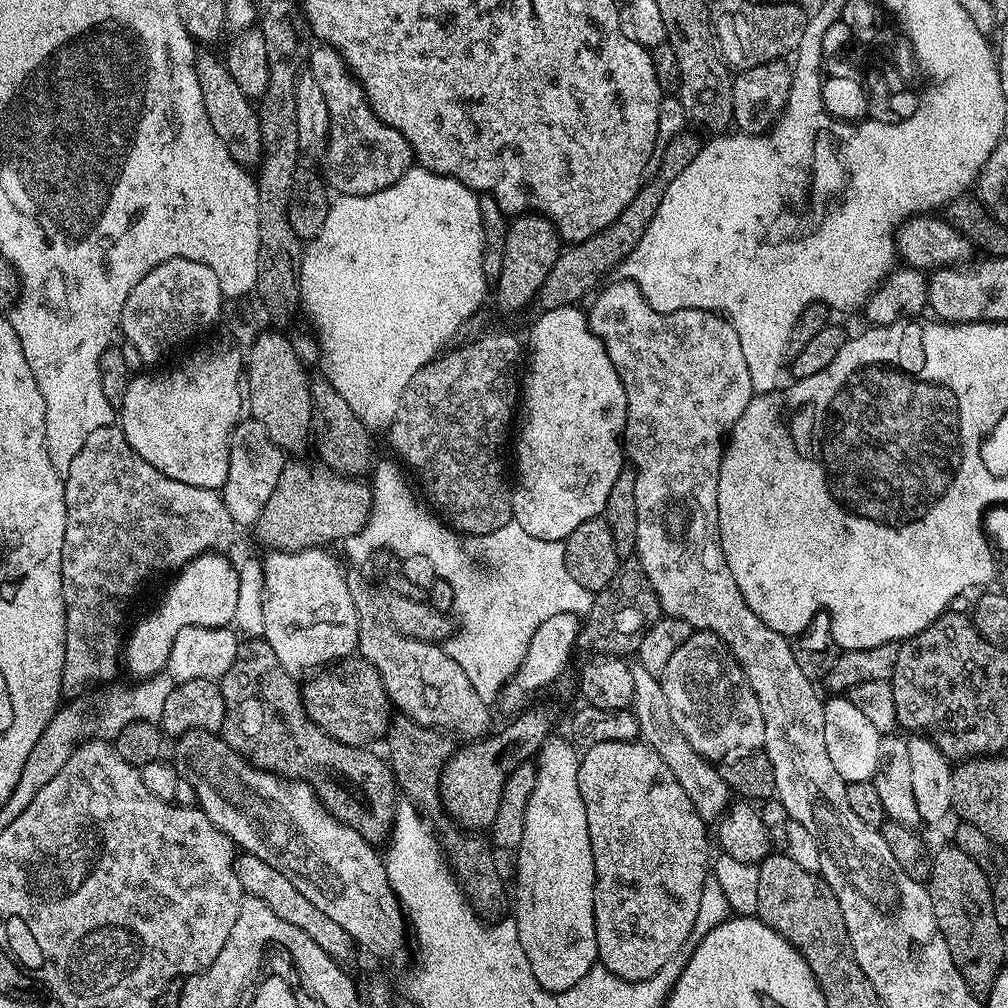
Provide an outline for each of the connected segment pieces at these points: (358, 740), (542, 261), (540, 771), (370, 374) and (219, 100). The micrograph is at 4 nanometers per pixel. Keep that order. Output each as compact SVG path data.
M363 662L357 664L357 668L332 666L327 670L317 671L311 677L313 680L308 685L303 685L304 709L321 730L338 742L372 746L379 736L381 739L387 733L390 723L390 699L375 666Z
M525 212L513 219L508 226L506 246L502 254L502 274L494 281L494 296L508 312L516 312L540 295L540 287L550 274L550 266L558 262L562 241L558 230L538 212Z
M553 734L544 741L536 755L535 782L525 808L522 840L515 853L516 904L512 914L518 926L518 938L535 980L544 991L553 994L563 994L576 987L599 959L593 908L596 875L586 810L578 789L579 757L575 745L563 735Z
M413 166L394 182L394 186L386 186L386 190L378 190L374 194L365 196L341 196L337 195L331 201L326 214L326 226L312 240L307 241L304 249L304 257L300 260L300 278L298 281L298 300L310 319L316 323L316 336L320 339L320 352L324 355L323 375L346 398L346 406L358 414L358 418L370 430L376 428L387 429L392 419L398 414L398 406L402 402L402 394L406 386L410 386L410 378L422 370L431 360L445 349L444 343L463 329L468 320L477 315L476 311L484 304L484 295L489 295L490 281L488 275L482 270L484 261L484 223L480 213L480 197L467 188L462 182L458 182L449 176L434 174L430 170Z
M201 51L196 57L198 86L202 90L202 106L206 106L206 118L210 118L214 134L222 138L222 146L230 150L234 162L249 170L255 169L262 154L262 130L257 105L246 94L242 94L242 90L238 90L238 82L234 82L227 63L208 52L211 51Z

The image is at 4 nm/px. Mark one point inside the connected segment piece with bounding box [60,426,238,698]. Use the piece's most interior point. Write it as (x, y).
(125, 521)

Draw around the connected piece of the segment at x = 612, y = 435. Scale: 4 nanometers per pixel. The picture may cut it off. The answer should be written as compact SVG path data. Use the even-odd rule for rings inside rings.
M565 306L554 310L543 310L540 317L532 324L532 333L526 340L526 368L532 373L522 380L522 403L518 408L518 428L520 433L514 436L514 487L512 490L512 519L526 534L534 534L534 538L543 540L565 541L582 522L595 520L603 513L606 498L610 498L610 490L614 482L618 482L618 474L626 468L626 449L624 446L624 423L626 422L626 390L622 386L622 378L618 378L618 370L614 370L614 362L610 362L610 354L606 354L606 346L588 325L587 315L579 307Z

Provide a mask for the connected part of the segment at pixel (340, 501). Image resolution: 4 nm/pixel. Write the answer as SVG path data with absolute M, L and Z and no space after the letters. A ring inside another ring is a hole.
M300 458L285 463L282 474L278 478L278 486L274 486L274 494L270 494L270 502L262 510L255 522L256 536L265 544L265 549L278 552L298 552L301 548L318 548L332 546L337 542L349 540L354 534L366 526L372 509L372 489L363 479L354 476L341 476L327 466L317 466L315 463L303 464Z

